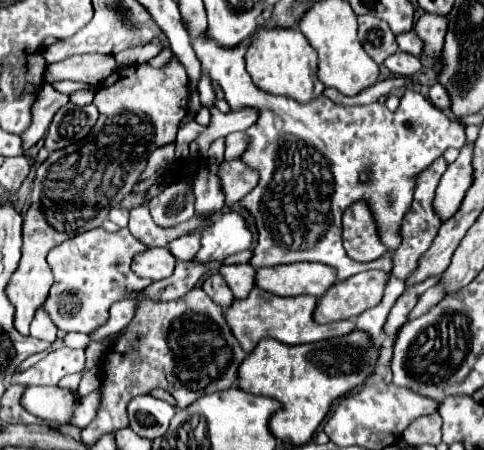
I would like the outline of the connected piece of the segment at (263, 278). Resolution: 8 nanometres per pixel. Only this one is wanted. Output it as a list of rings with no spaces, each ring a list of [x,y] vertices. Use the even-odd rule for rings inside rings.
[[[320,262],[282,264],[278,268],[260,268],[256,272],[256,286],[276,296],[322,296],[334,282],[334,268],[328,268]]]

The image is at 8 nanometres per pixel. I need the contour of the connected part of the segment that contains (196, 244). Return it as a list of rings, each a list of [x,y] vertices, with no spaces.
[[[186,234],[186,236],[180,236],[176,240],[172,240],[168,244],[170,252],[174,254],[176,260],[184,262],[184,260],[192,260],[200,248],[200,236],[198,234]]]

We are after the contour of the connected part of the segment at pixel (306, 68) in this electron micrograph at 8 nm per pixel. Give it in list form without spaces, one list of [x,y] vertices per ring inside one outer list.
[[[272,28],[272,30],[262,30],[254,36],[254,44],[250,46],[250,52],[246,54],[246,70],[252,78],[252,82],[274,96],[286,96],[292,98],[300,104],[312,102],[318,98],[324,90],[324,84],[316,76],[316,64],[318,56],[314,48],[304,40],[300,30],[282,30],[282,28]]]

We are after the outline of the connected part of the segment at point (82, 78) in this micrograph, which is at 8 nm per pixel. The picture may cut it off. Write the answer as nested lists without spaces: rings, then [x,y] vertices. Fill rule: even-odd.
[[[80,54],[70,56],[62,62],[54,62],[48,66],[46,82],[54,84],[58,80],[76,80],[76,82],[88,82],[98,86],[110,72],[118,68],[114,56],[106,54]]]

